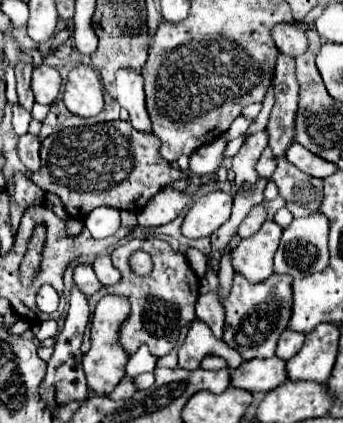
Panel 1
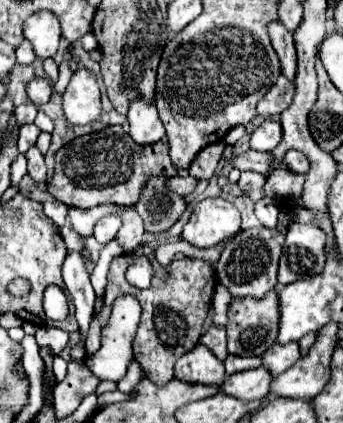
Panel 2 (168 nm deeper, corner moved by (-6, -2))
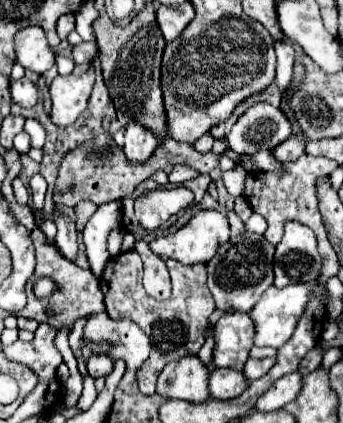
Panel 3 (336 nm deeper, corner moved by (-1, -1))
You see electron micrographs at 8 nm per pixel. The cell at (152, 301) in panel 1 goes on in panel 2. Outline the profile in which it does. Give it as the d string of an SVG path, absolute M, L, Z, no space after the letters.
M138 247L134 253L124 253L112 261L110 273L108 273L108 287L106 287L106 295L104 295L104 305L102 305L100 313L93 317L86 335L86 354L92 355L100 348L102 325L108 319L112 301L122 293L130 293L142 305L142 321L140 321L140 327L138 327L136 337L134 337L134 359L144 367L144 371L148 371L148 377L152 381L164 385L168 379L174 377L176 361L184 353L188 353L200 339L200 329L202 329L204 319L208 315L212 293L214 293L214 265L204 263L202 259L188 259L186 257L180 261L174 259L164 269L162 265L156 263L156 259L152 259L152 265L154 265L152 285L150 285L150 289L140 291L140 289L132 287L124 277L126 267L134 259L130 255L134 255L134 257L146 255L148 257L148 247L144 247L142 251Z

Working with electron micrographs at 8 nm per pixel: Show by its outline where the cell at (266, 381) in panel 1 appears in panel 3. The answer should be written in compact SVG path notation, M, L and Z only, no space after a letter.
M215 368L209 374L209 396L215 400L231 400L237 398L245 388L247 388L247 380L243 378L243 372L237 370L223 370L223 368Z

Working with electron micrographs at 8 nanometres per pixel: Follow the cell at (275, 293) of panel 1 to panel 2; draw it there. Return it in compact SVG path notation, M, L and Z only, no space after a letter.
M272 289L266 297L234 297L228 309L228 353L240 357L262 357L268 347L276 343L280 329L280 303L278 291Z

